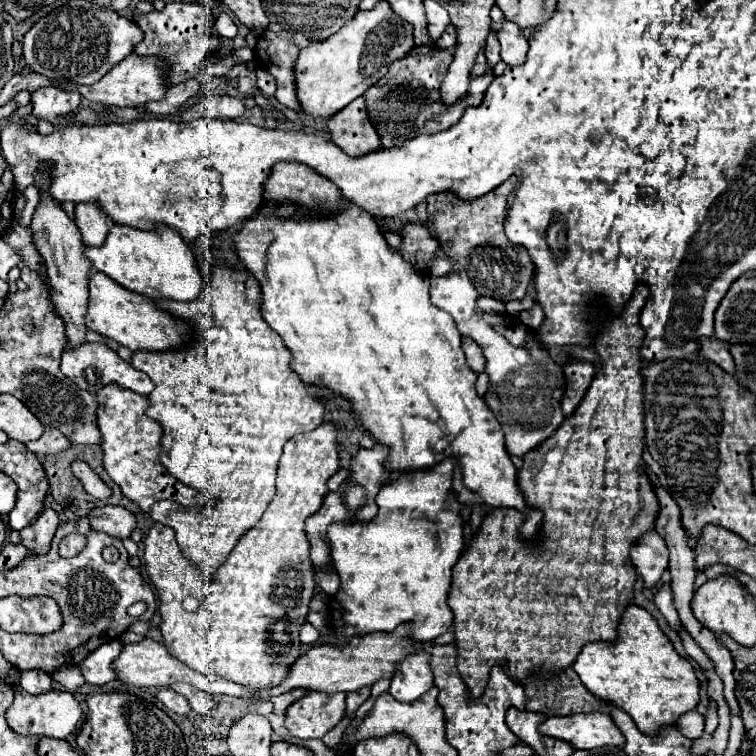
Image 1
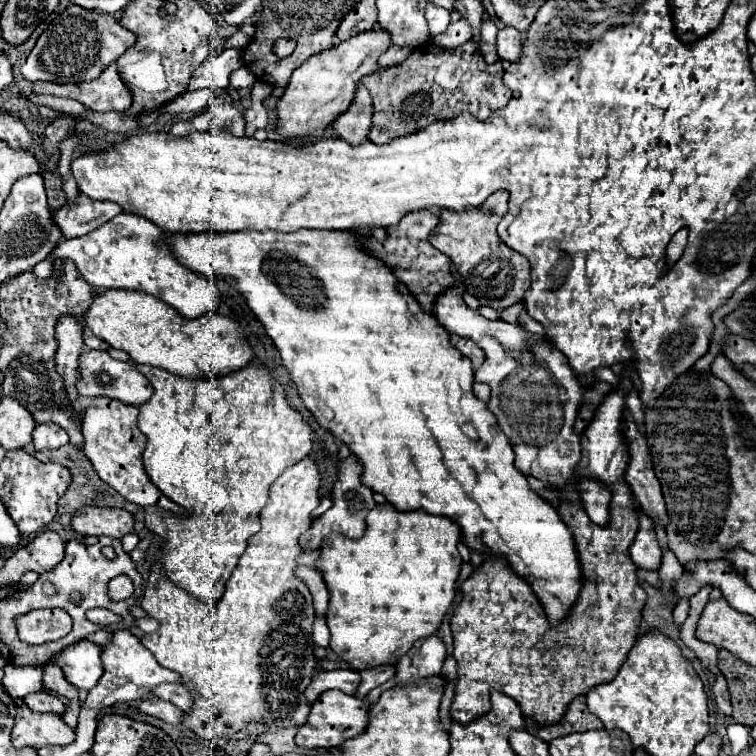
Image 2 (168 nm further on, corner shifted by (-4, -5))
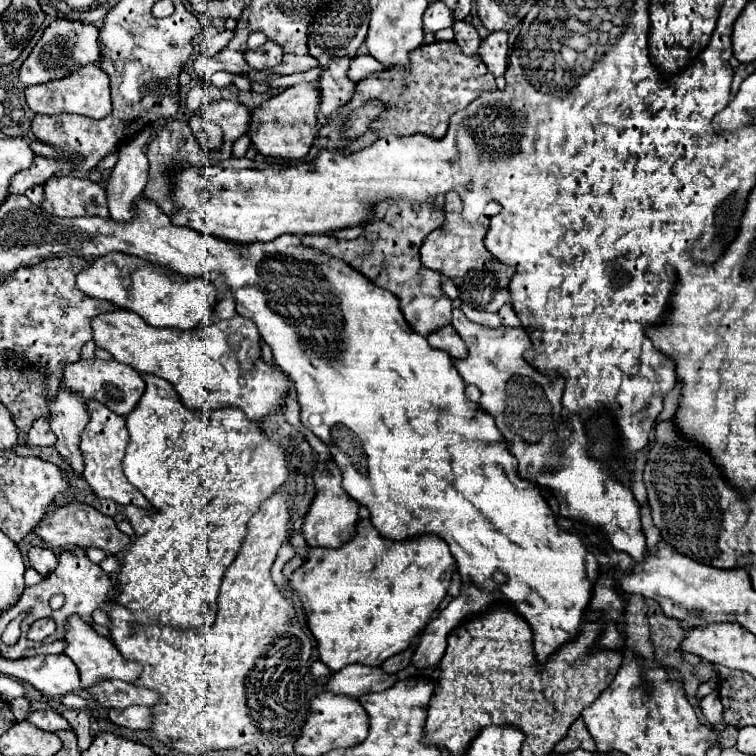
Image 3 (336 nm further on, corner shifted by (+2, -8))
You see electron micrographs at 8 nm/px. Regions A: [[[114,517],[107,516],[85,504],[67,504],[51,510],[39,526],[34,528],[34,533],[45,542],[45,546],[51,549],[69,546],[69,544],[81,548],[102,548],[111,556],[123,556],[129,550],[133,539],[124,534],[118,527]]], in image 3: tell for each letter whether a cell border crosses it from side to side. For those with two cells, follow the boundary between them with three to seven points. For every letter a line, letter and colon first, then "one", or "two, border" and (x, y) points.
A: one

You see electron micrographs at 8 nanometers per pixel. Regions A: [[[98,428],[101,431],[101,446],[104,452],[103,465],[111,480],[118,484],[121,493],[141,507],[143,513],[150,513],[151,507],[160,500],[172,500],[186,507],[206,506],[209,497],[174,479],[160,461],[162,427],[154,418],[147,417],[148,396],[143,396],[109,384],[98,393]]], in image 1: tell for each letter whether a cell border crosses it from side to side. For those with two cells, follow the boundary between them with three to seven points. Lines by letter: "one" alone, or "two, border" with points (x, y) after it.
A: one

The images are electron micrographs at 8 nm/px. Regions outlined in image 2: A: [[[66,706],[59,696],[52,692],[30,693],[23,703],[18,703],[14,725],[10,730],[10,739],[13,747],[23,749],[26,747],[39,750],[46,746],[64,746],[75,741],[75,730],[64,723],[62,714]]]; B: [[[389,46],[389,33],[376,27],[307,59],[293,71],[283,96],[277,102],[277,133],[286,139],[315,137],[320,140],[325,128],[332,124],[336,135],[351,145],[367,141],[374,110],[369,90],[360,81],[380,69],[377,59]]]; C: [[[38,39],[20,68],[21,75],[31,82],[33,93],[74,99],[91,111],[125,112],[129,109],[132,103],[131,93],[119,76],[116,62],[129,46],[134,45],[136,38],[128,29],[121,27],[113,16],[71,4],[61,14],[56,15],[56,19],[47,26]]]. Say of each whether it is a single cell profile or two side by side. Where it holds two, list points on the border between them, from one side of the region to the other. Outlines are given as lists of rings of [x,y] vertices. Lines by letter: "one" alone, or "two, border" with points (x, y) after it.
A: two, border (23, 703), (35, 712), (55, 712), (61, 715)
B: two, border (359, 84), (355, 88), (355, 95), (351, 103), (332, 123)
C: two, border (115, 62), (110, 63), (98, 76), (90, 80), (67, 83), (35, 80), (31, 83)

